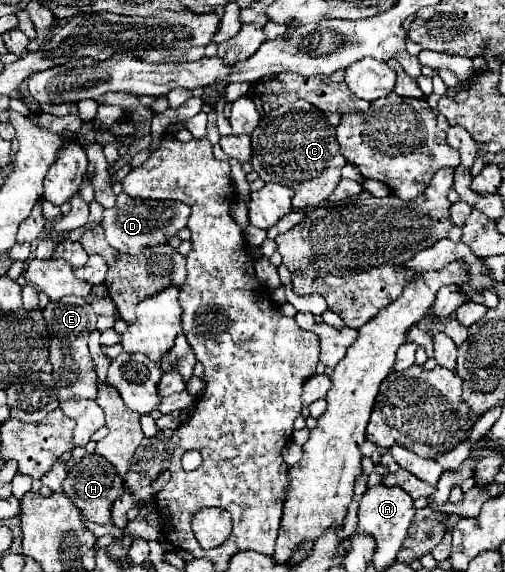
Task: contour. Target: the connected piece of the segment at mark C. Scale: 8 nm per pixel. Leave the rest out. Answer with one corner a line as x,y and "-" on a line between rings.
298,99
294,111
274,117
266,115
260,119
258,127
252,131
250,163
264,183
280,183
292,189
294,207
306,209
316,207
334,191
346,159
340,155
340,145
336,137
332,137
332,127
328,125
322,111

